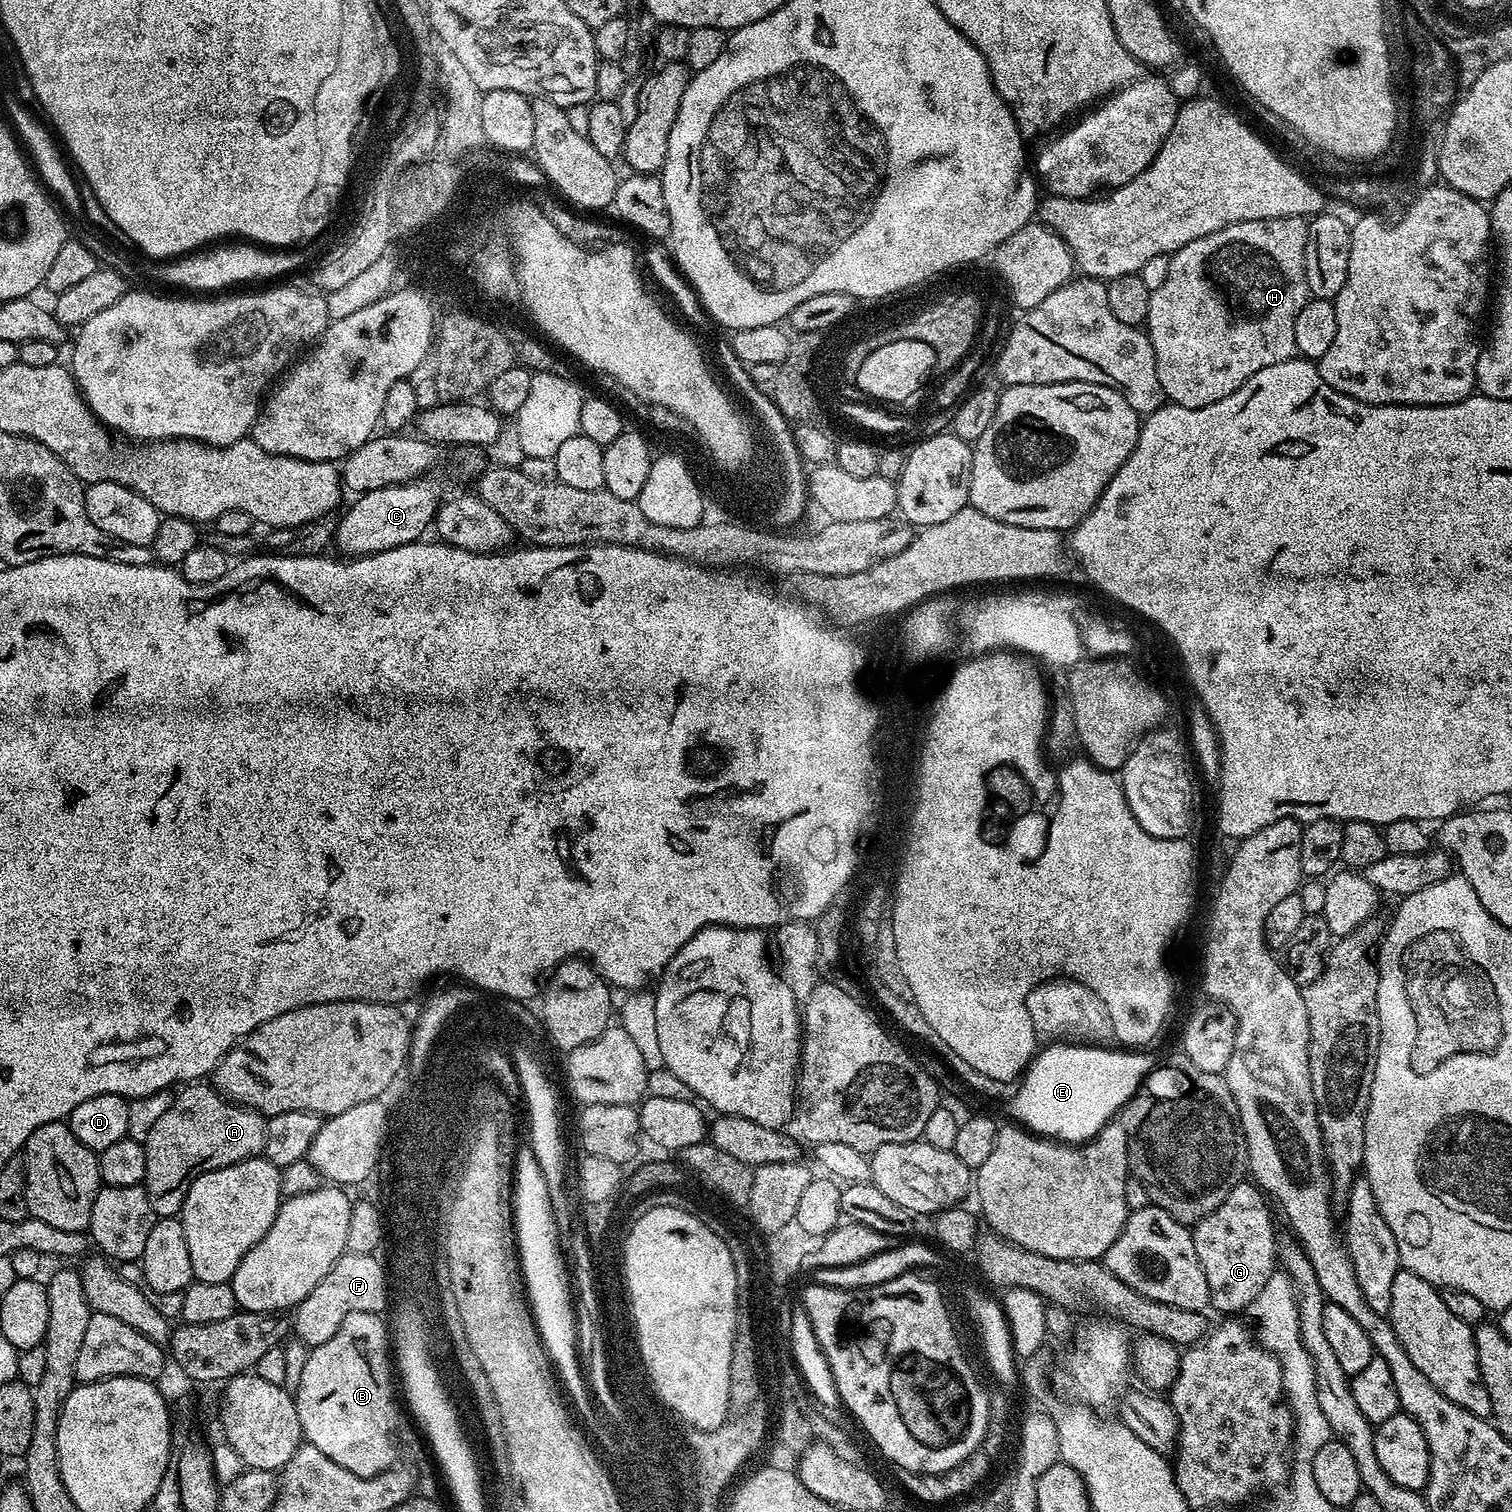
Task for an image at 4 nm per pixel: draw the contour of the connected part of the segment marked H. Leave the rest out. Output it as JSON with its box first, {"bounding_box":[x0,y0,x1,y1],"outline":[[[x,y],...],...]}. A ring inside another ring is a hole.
{"bounding_box":[1146,216,1310,408],"outline":[[[1302,216],[1286,218],[1270,218],[1269,220],[1251,220],[1238,222],[1210,234],[1206,238],[1198,238],[1172,253],[1166,280],[1158,289],[1152,290],[1150,310],[1146,321],[1146,331],[1154,346],[1154,358],[1158,362],[1158,382],[1162,382],[1165,397],[1171,403],[1187,408],[1210,406],[1210,402],[1222,402],[1238,386],[1242,386],[1258,370],[1266,370],[1266,366],[1278,366],[1278,362],[1286,362],[1297,355],[1294,342],[1294,318],[1298,318],[1298,310],[1310,299],[1306,282],[1306,234],[1308,220]]]}

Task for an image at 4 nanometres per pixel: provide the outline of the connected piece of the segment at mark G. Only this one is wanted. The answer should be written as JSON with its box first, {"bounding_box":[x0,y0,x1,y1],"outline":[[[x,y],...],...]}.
{"bounding_box":[1191,1182,1278,1314],"outline":[[[1245,1182],[1234,1186],[1226,1194],[1226,1202],[1191,1229],[1202,1274],[1206,1274],[1209,1305],[1220,1314],[1243,1313],[1258,1298],[1262,1286],[1278,1268],[1278,1235],[1272,1226],[1269,1201],[1255,1183]]]}

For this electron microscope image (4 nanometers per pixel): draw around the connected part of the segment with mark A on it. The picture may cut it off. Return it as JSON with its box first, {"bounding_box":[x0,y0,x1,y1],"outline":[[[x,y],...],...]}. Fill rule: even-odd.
{"bounding_box":[142,1082,267,1217],"outline":[[[192,1082],[181,1087],[175,1093],[170,1110],[166,1110],[166,1114],[162,1114],[158,1122],[154,1122],[154,1130],[150,1130],[150,1134],[142,1142],[146,1154],[143,1185],[150,1198],[150,1206],[154,1206],[157,1217],[179,1217],[180,1207],[184,1204],[189,1186],[202,1174],[259,1157],[266,1146],[267,1129],[267,1119],[261,1113],[229,1102],[211,1083]]]}

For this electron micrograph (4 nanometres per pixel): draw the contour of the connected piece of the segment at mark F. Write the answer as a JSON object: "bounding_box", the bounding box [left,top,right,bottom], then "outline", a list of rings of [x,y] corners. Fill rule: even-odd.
{"bounding_box":[294,1252,390,1346],"outline":[[[353,1252],[340,1256],[338,1262],[334,1262],[334,1266],[326,1274],[326,1278],[322,1278],[322,1282],[318,1282],[318,1286],[314,1286],[310,1294],[306,1294],[303,1302],[296,1305],[294,1309],[295,1339],[301,1340],[303,1344],[315,1346],[326,1342],[326,1338],[334,1335],[334,1330],[342,1326],[342,1318],[346,1318],[346,1314],[383,1313],[388,1300],[390,1304],[390,1288],[388,1292],[389,1281],[386,1279],[385,1265],[381,1261],[379,1264],[376,1259],[375,1255],[367,1256]]]}

